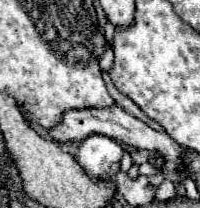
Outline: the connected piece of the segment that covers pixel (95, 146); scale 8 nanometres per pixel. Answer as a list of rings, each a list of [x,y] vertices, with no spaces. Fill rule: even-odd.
[[[90,135],[78,147],[78,165],[92,181],[110,181],[112,163],[120,163],[124,149],[106,135]]]

